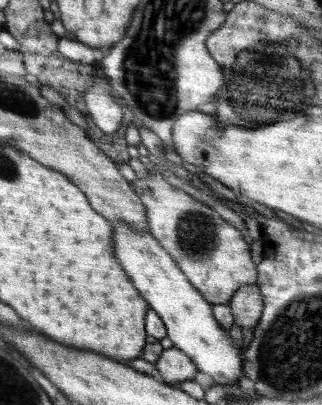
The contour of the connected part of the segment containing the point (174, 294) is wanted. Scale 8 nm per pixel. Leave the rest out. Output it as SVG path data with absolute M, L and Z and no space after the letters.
M118 222L114 226L114 256L132 280L140 296L158 313L167 328L173 346L185 352L204 374L209 374L217 384L235 384L243 376L243 351L241 341L230 339L213 317L213 305L190 284L167 250L150 234Z

